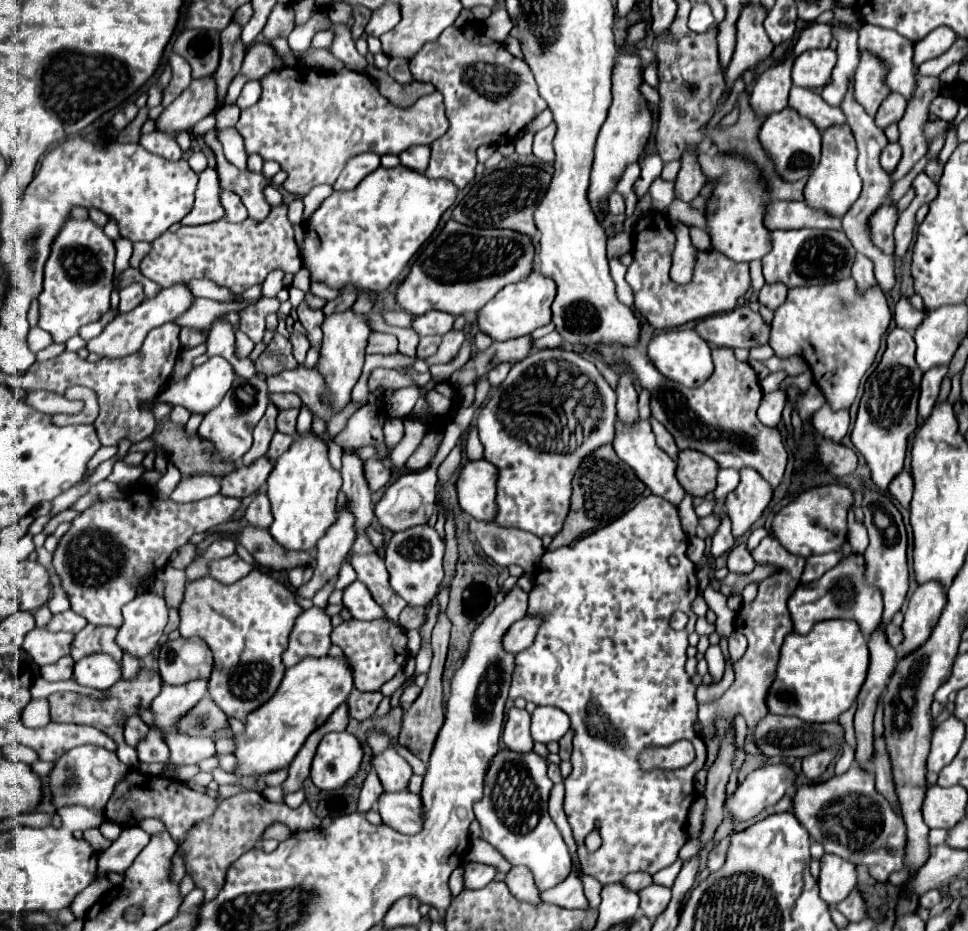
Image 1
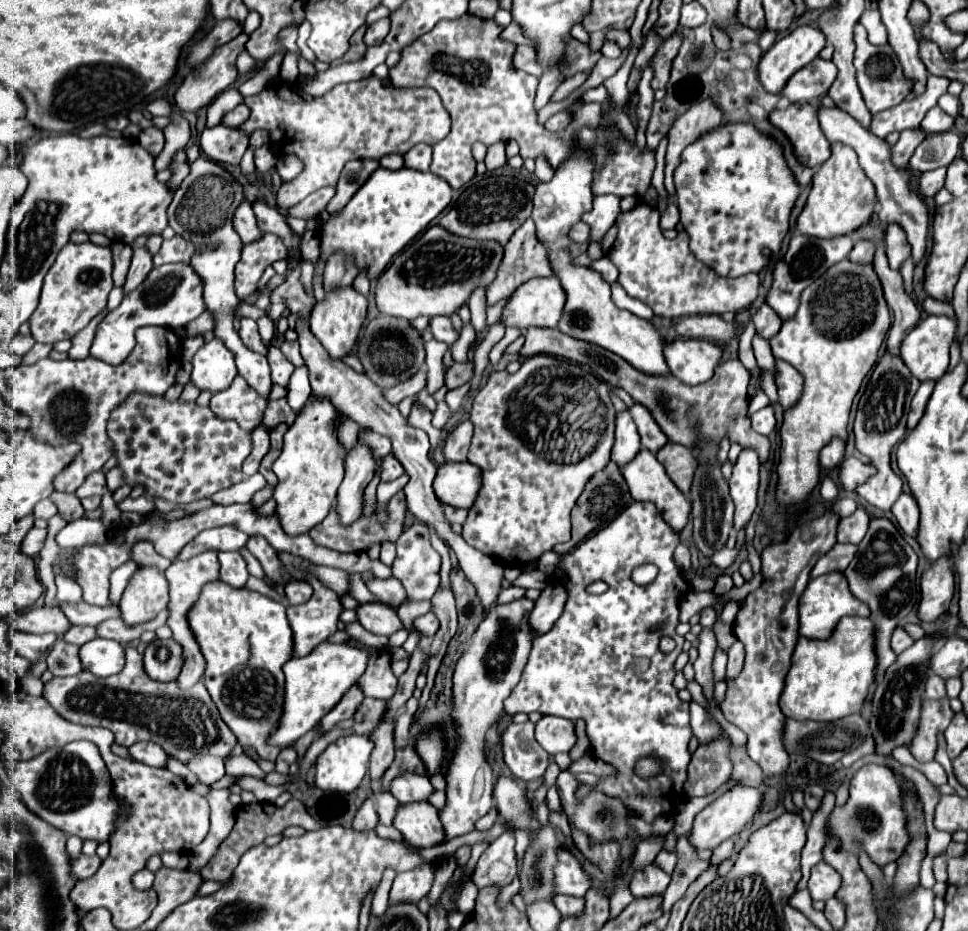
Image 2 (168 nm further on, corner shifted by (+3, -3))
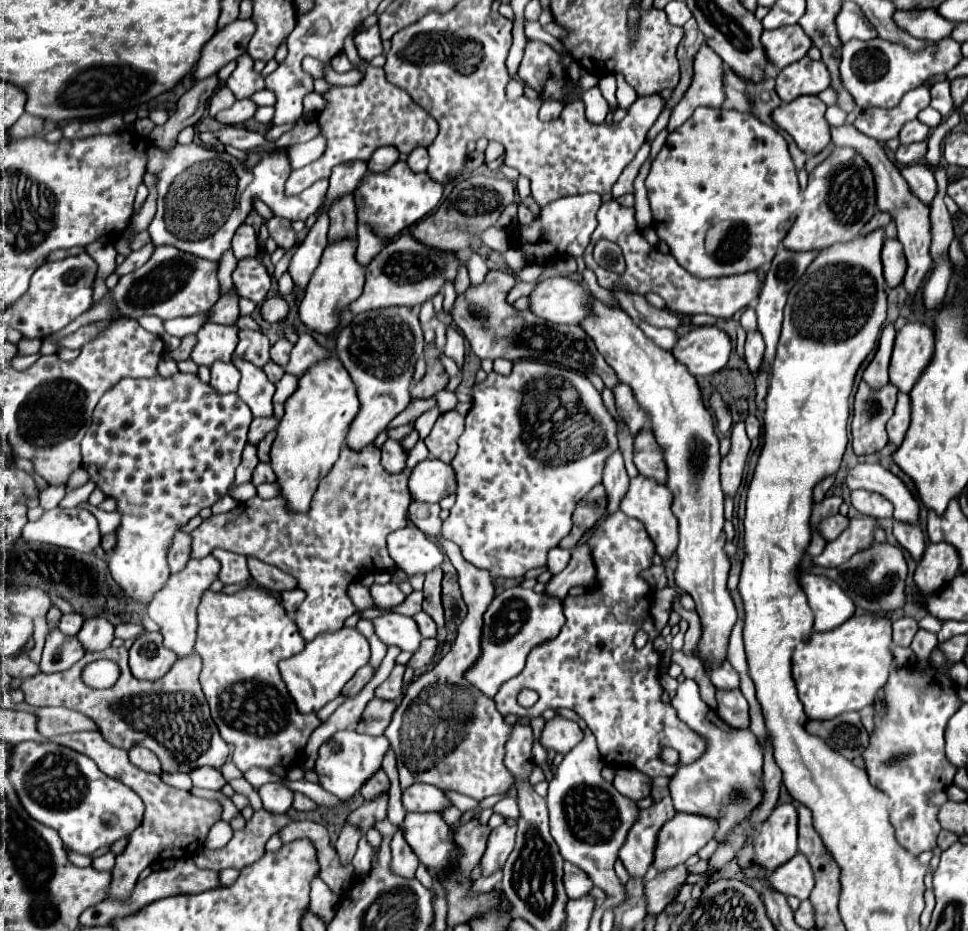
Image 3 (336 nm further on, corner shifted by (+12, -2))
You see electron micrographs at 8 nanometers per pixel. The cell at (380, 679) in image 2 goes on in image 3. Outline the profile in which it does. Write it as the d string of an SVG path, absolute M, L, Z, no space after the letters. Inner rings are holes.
M396 664L394 670L392 670L392 674L376 688L374 696L382 698L382 700L396 700L396 698L400 698L402 696L402 686L404 686L404 682L402 682L404 670L406 670L406 666Z

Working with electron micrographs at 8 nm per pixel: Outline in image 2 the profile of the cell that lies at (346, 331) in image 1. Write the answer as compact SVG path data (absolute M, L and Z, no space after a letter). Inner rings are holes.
M353 285L335 287L329 293L325 293L323 301L315 303L315 307L311 311L311 317L309 317L311 333L321 341L321 345L329 351L329 355L333 359L341 359L357 343L357 335L359 335L359 329L365 321L365 315L367 315L367 297L357 293L353 289Z

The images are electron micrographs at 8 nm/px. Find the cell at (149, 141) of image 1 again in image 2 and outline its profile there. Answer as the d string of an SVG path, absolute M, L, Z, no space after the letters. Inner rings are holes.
M157 127L143 129L143 131L139 133L139 143L141 143L151 155L159 155L161 149L163 149L163 143L165 143L163 131L157 129Z

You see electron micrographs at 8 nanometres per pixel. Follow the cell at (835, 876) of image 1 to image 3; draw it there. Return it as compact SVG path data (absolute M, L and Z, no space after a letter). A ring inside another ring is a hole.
M800 852L790 862L780 866L780 870L774 870L770 874L770 882L778 892L786 896L796 896L798 900L808 900L816 884L814 872Z

